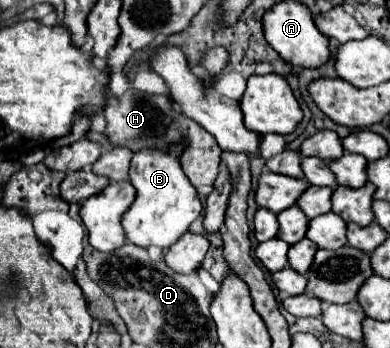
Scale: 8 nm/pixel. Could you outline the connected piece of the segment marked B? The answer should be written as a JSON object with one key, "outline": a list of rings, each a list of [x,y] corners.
{"outline":[[[172,148],[170,152],[140,150],[132,158],[130,182],[136,188],[136,200],[124,212],[122,226],[126,238],[140,248],[148,246],[170,248],[202,212],[196,188],[186,178],[178,158],[180,154],[176,148]]]}

